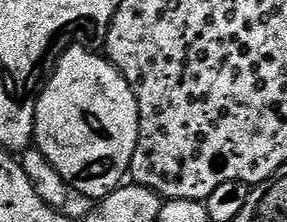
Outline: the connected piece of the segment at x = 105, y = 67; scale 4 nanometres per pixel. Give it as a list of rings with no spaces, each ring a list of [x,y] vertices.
[[[88,46],[76,47],[60,53],[36,101],[34,144],[74,191],[99,202],[121,187],[129,175],[140,115],[131,86],[107,55]]]

